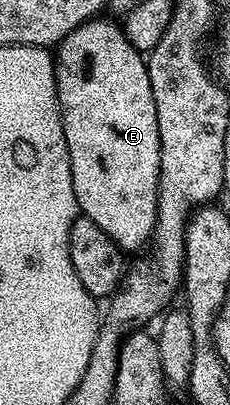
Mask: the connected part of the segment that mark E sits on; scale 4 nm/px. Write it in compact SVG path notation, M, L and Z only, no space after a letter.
M94 18L80 24L67 38L63 38L61 43L55 48L55 71L57 73L57 100L61 103L61 121L63 122L63 134L67 142L69 151L69 161L71 162L71 178L73 179L73 189L80 215L91 218L103 234L107 234L116 242L122 253L130 254L136 248L144 249L148 245L155 226L155 214L157 213L157 191L159 190L159 122L155 114L155 94L151 94L151 78L149 77L149 66L146 57L127 42L124 27L120 23L112 24L105 18Z

